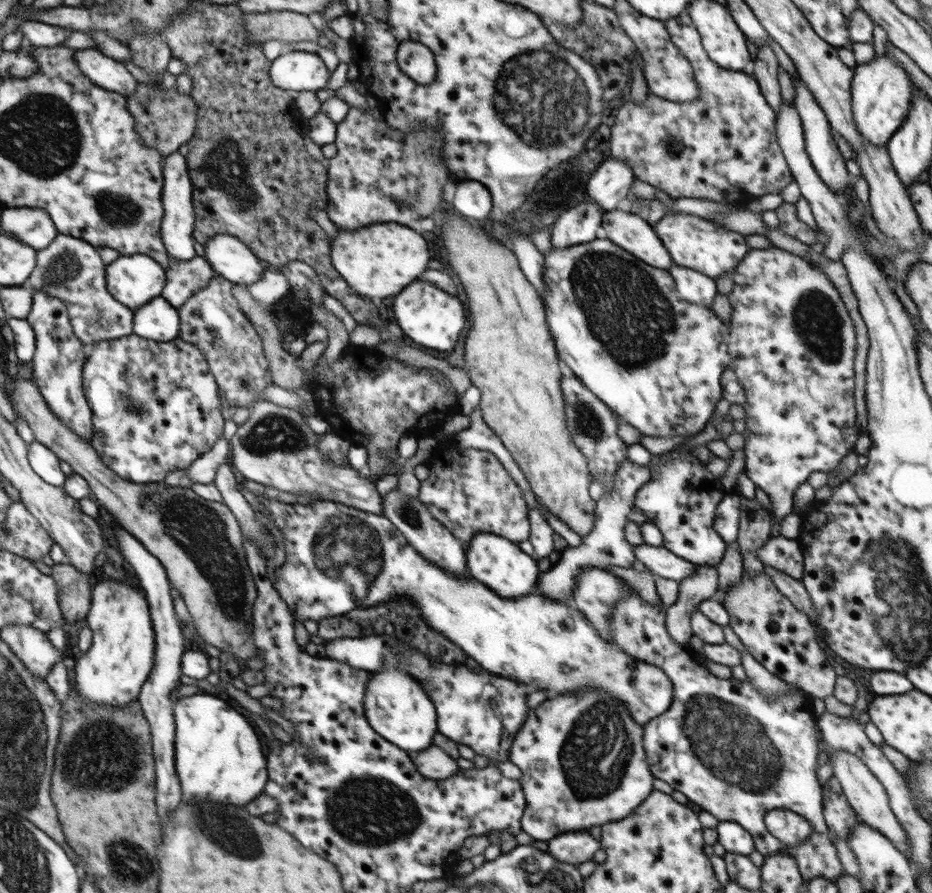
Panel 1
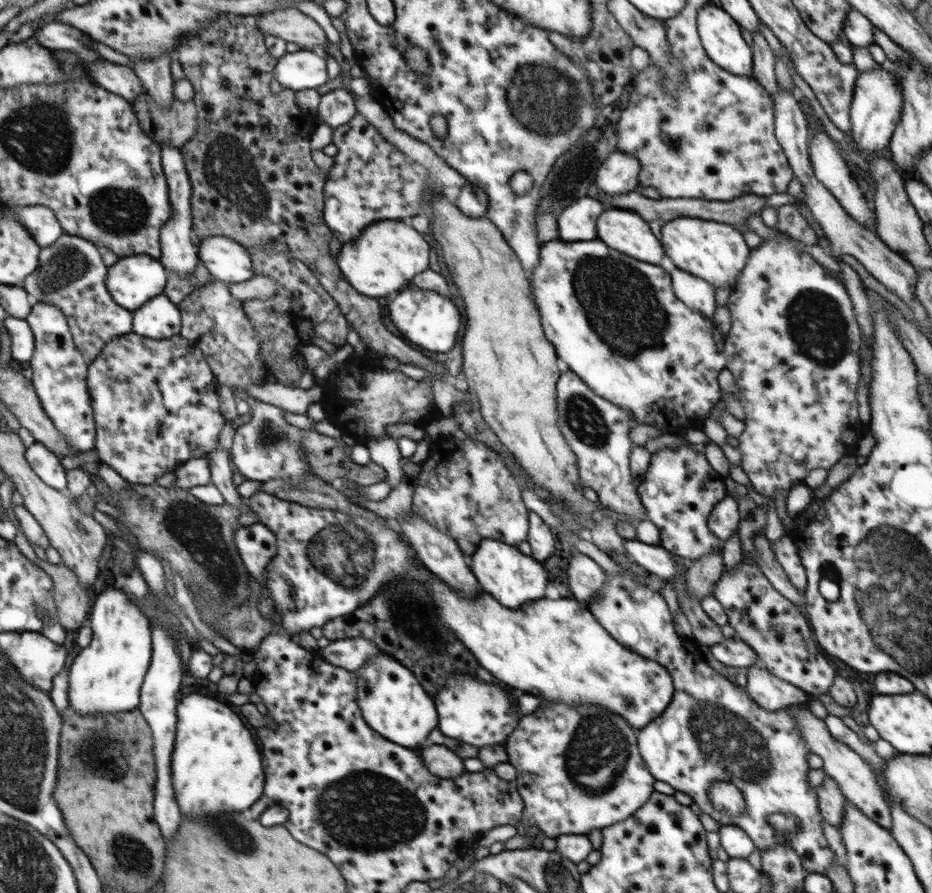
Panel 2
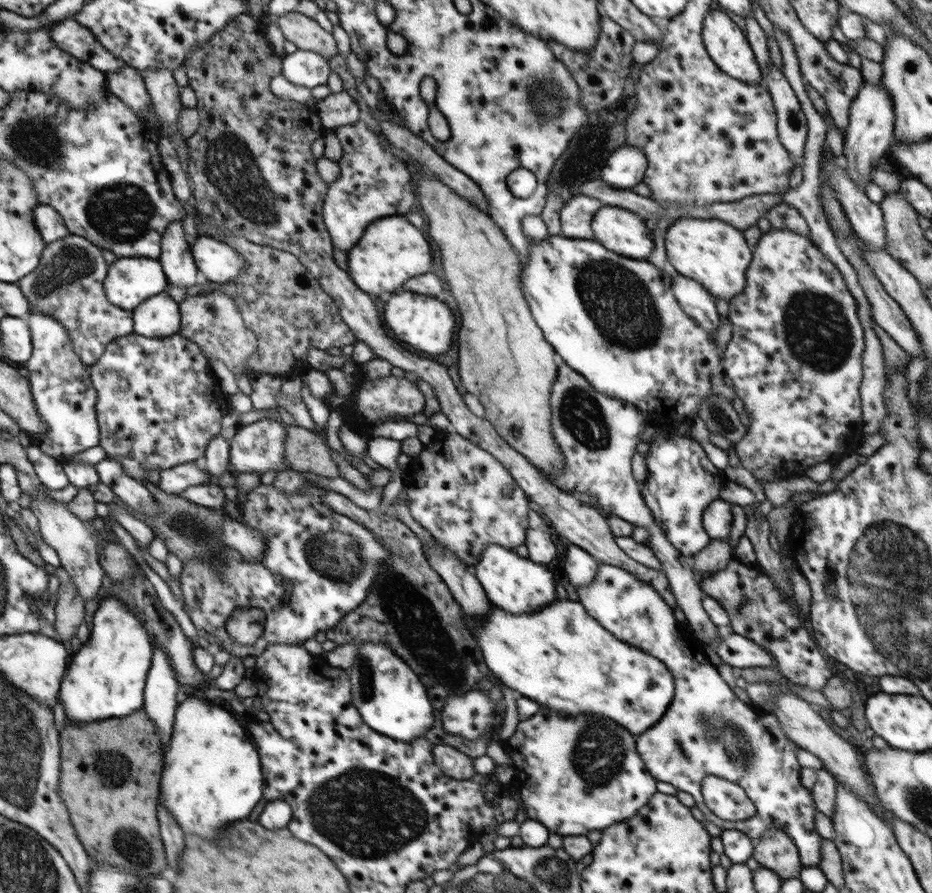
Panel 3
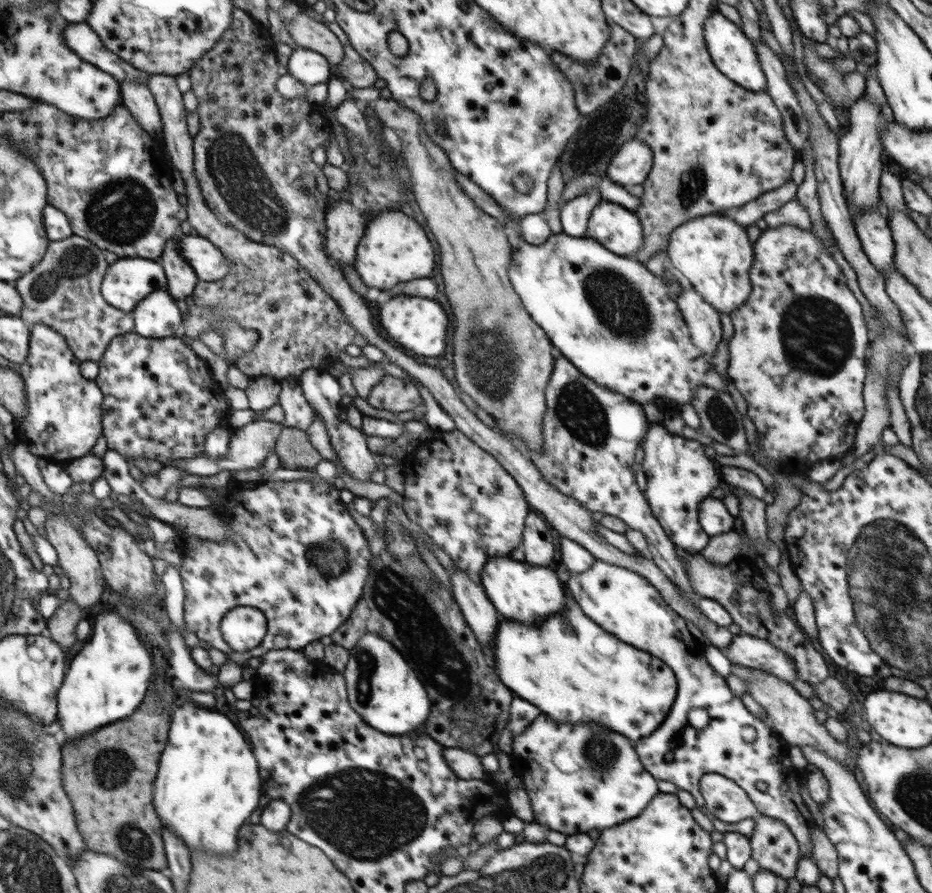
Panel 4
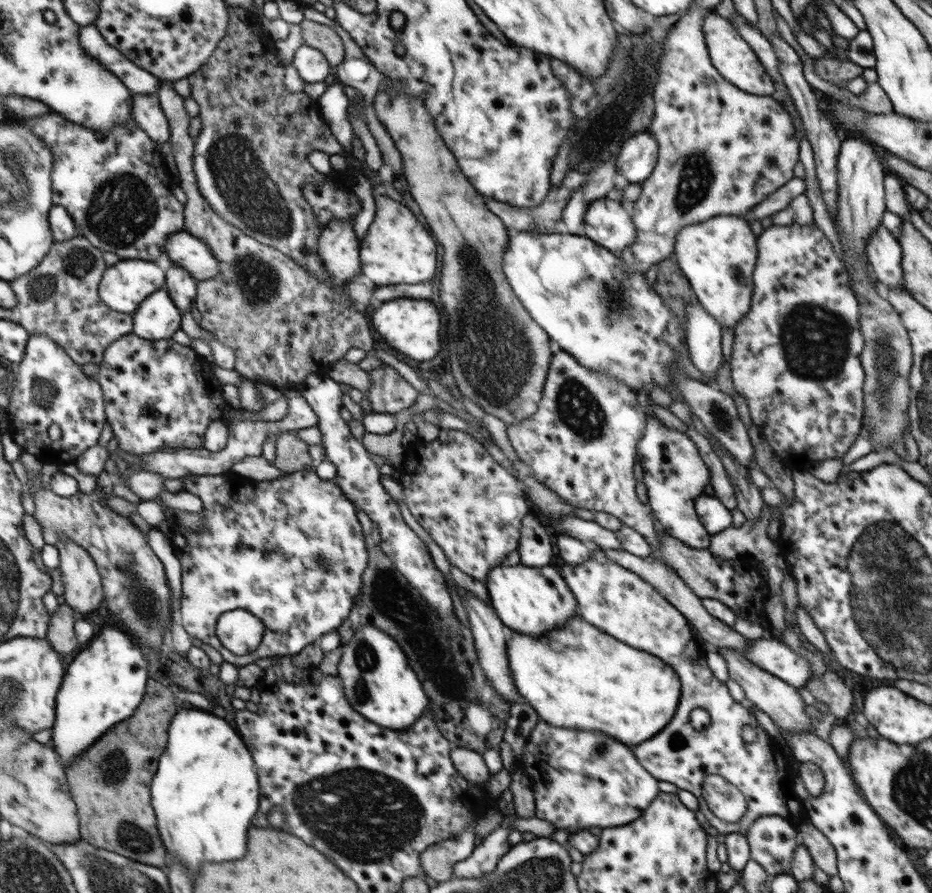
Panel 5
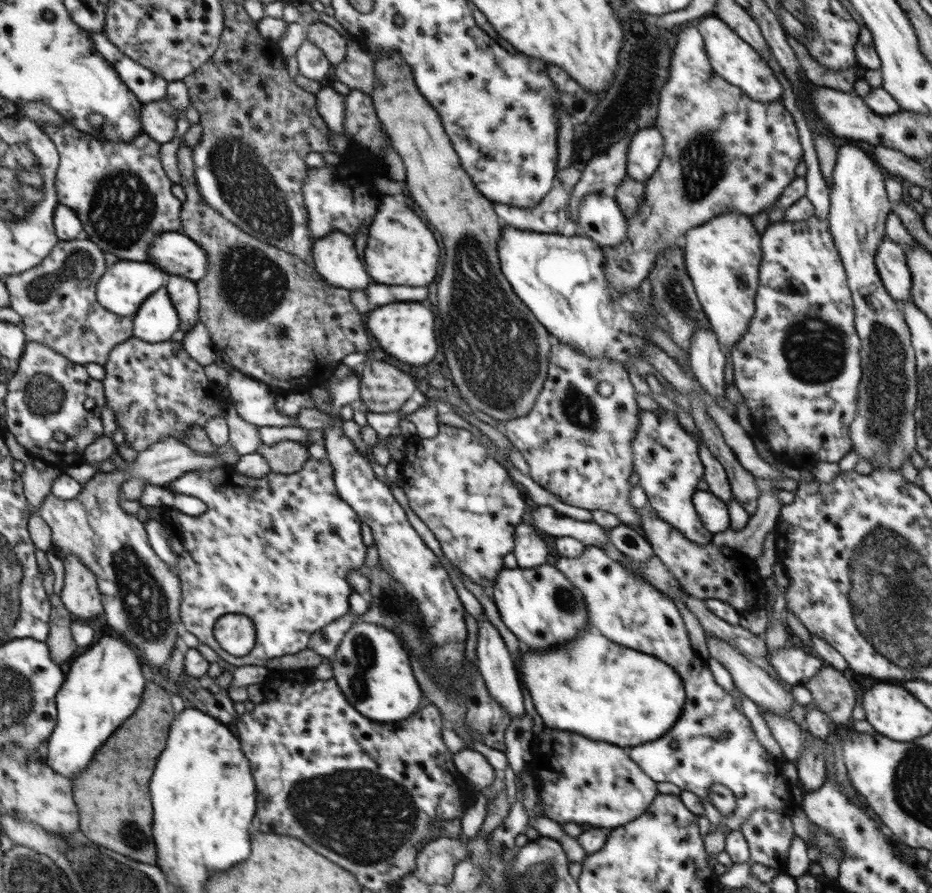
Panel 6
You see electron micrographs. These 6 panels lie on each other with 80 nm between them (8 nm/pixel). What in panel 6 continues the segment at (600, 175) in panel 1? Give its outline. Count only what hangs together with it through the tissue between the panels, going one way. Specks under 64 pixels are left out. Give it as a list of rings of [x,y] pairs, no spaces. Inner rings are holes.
[[[656,127],[643,128],[634,134],[628,147],[627,176],[646,182],[662,160],[664,143]]]

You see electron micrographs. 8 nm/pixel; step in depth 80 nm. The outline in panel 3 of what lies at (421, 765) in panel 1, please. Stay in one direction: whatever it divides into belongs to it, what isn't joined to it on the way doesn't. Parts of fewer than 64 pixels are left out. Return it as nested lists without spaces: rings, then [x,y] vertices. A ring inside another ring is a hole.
[[[433,745],[434,764],[456,780],[466,780],[477,774],[474,759],[448,745]]]

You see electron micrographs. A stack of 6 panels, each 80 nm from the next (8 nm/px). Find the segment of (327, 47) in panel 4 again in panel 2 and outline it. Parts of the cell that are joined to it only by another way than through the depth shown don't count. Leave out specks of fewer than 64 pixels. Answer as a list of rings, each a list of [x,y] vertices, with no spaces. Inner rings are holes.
[[[297,8],[276,9],[260,14],[256,18],[256,26],[264,36],[273,34],[286,42],[297,44],[301,49],[312,51],[316,46],[321,46],[326,50],[330,43],[323,29]]]

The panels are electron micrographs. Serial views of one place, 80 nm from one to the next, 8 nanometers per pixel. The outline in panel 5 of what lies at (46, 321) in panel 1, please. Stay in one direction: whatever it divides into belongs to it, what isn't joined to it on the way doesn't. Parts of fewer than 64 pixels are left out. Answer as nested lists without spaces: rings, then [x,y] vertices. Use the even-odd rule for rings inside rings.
[[[32,334],[28,339],[25,356],[18,363],[14,389],[9,400],[6,411],[10,414],[8,418],[8,430],[12,438],[21,450],[33,454],[43,465],[54,464],[54,462],[74,462],[80,458],[87,448],[98,445],[98,438],[104,428],[104,398],[102,398],[102,387],[96,380],[88,380],[88,376],[82,372],[80,364],[72,361],[66,354],[66,350],[60,348],[49,336],[43,334]],[[52,424],[58,424],[60,430],[59,441],[48,437],[48,428]]]

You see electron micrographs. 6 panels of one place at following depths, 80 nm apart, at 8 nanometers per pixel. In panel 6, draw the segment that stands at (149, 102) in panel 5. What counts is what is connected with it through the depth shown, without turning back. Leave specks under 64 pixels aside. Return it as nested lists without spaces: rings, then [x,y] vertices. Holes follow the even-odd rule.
[[[186,81],[167,83],[166,96],[157,105],[142,102],[141,121],[143,132],[160,144],[166,144],[177,136],[177,112],[186,112],[191,104]]]

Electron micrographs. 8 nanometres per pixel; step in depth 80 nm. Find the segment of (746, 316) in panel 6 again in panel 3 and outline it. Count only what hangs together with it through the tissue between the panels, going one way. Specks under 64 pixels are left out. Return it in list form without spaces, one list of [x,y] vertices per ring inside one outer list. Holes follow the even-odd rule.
[[[682,218],[663,229],[666,254],[670,264],[679,274],[700,283],[710,295],[729,301],[740,295],[746,287],[746,271],[750,266],[753,250],[746,243],[743,232],[726,221]]]

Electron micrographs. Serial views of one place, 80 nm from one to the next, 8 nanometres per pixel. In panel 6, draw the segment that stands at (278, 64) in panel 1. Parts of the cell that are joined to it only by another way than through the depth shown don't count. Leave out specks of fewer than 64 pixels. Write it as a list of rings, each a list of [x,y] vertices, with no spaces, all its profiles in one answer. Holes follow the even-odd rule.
[[[306,38],[295,55],[298,61],[299,74],[306,76],[310,80],[324,83],[331,64],[321,48],[318,48]]]

